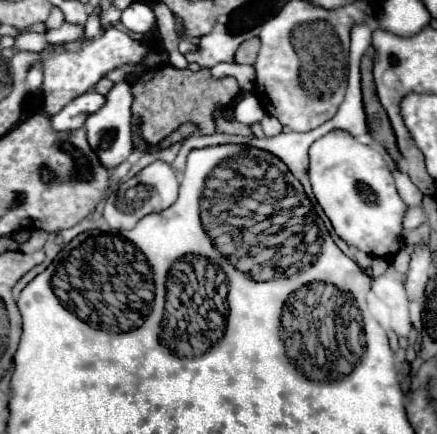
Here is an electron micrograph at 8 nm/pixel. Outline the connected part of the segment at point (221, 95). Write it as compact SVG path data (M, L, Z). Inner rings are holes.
M161 65L145 75L133 85L133 119L141 127L141 135L149 145L157 145L169 133L173 133L181 123L193 121L199 125L199 133L213 133L213 109L225 107L239 93L239 83L235 77L225 77L219 85L199 85L199 71L175 69L171 65Z

